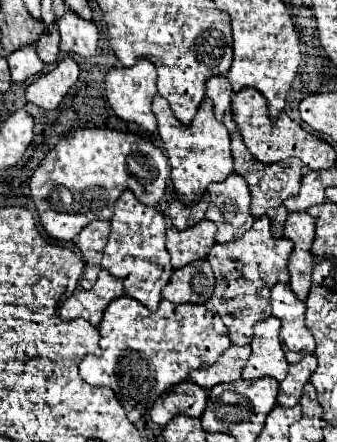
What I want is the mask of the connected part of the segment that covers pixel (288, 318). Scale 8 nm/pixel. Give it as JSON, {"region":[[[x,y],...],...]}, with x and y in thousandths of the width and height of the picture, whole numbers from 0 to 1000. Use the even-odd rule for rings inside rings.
{"region":[[[822,643],[804,656],[810,715],[834,724],[834,778],[852,819],[881,819],[911,801],[929,801],[935,769],[905,738],[905,688],[858,656],[858,643]]]}

